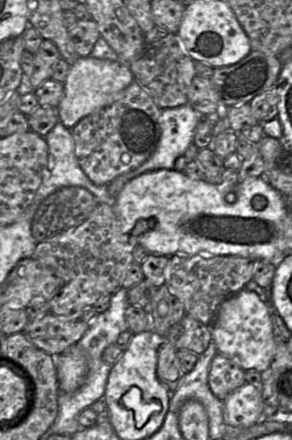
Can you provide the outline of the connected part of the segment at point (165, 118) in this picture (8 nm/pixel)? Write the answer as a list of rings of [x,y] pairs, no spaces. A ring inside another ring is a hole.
[[[184,104],[174,108],[162,109],[158,125],[160,128],[160,137],[157,146],[149,158],[139,167],[117,176],[108,186],[108,192],[111,199],[115,199],[122,187],[131,179],[159,169],[173,170],[175,160],[184,155],[186,149],[193,143],[195,130],[200,119],[204,117],[194,110],[189,104]]]

